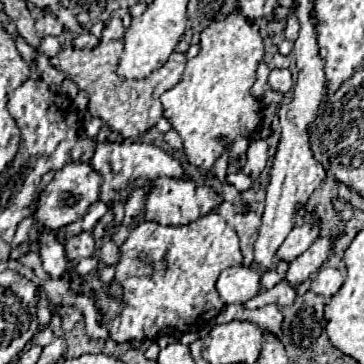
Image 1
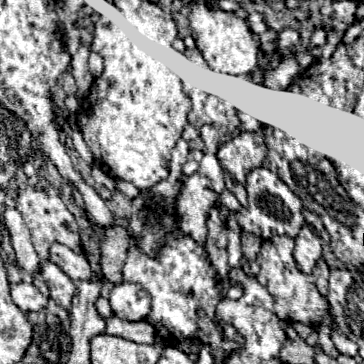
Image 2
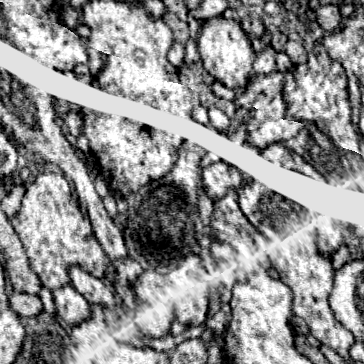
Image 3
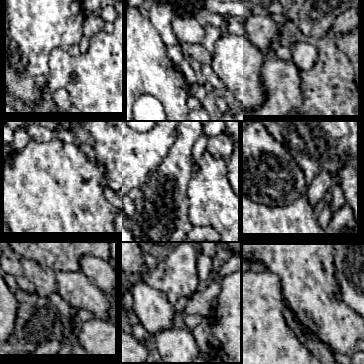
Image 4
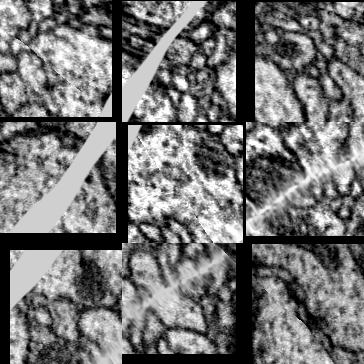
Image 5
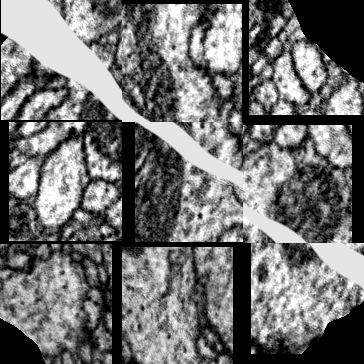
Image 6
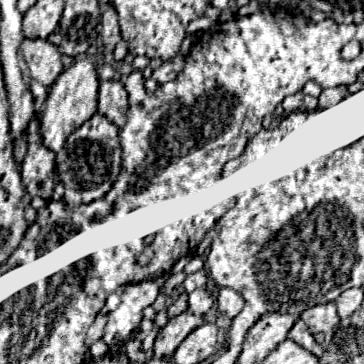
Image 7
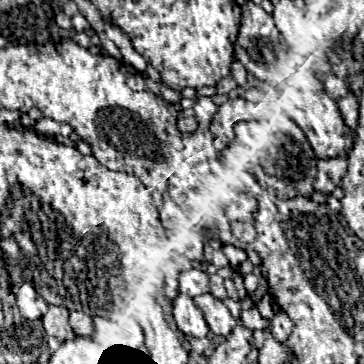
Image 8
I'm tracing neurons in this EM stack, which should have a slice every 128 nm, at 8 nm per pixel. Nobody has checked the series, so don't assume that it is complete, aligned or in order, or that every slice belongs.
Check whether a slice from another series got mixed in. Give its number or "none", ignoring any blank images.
none

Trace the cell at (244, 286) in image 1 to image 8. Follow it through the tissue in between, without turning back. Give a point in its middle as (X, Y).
(220, 321)

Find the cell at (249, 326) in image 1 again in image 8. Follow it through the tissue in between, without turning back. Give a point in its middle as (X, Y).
(80, 362)

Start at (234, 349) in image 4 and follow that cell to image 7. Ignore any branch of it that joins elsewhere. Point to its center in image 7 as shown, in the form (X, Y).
(134, 298)

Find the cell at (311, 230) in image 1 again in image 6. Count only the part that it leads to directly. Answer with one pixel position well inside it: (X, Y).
(291, 133)

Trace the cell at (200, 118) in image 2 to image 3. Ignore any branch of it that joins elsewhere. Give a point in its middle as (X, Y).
(195, 81)

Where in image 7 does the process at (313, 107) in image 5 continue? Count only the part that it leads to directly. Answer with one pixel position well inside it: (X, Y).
(42, 60)

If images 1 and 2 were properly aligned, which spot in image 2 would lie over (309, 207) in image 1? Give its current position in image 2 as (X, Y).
(46, 217)

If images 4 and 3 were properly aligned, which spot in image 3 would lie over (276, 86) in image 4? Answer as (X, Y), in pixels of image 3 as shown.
(273, 87)

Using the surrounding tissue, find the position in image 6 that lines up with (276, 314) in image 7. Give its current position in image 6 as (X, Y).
(330, 146)

